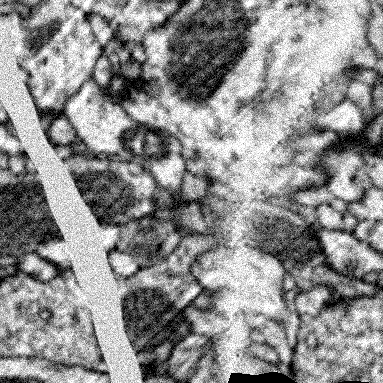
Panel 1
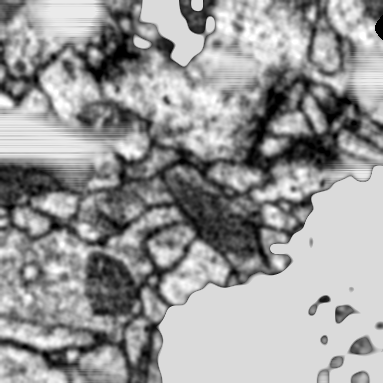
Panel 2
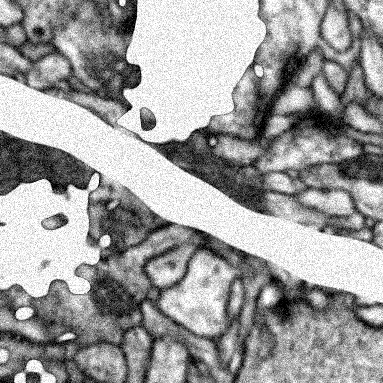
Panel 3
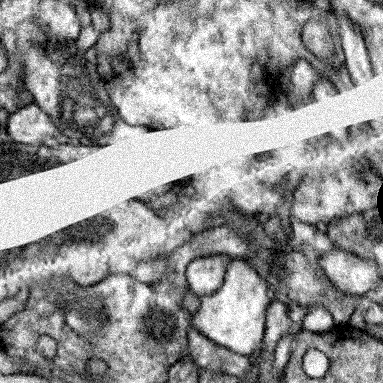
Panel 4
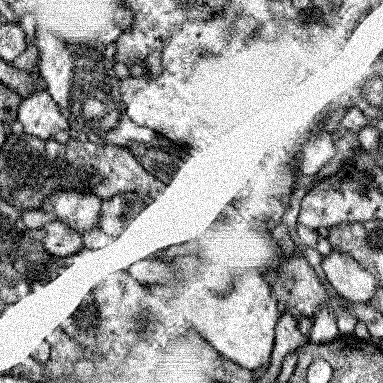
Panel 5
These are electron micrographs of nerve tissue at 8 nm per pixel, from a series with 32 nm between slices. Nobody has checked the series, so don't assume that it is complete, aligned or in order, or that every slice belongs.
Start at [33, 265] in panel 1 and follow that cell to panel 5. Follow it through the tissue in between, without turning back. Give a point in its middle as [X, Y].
[61, 241]

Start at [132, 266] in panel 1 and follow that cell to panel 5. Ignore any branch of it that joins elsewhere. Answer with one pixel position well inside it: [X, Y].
[146, 271]

